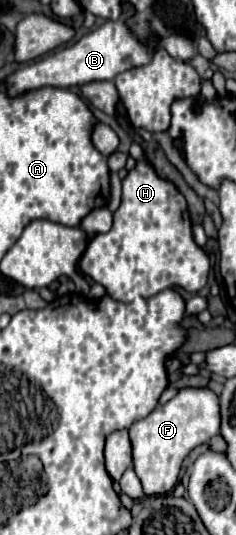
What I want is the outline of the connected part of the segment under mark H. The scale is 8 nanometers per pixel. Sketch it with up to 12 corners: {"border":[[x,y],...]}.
{"border":[[147,161],[81,271],[117,301],[199,293],[209,257]]}

